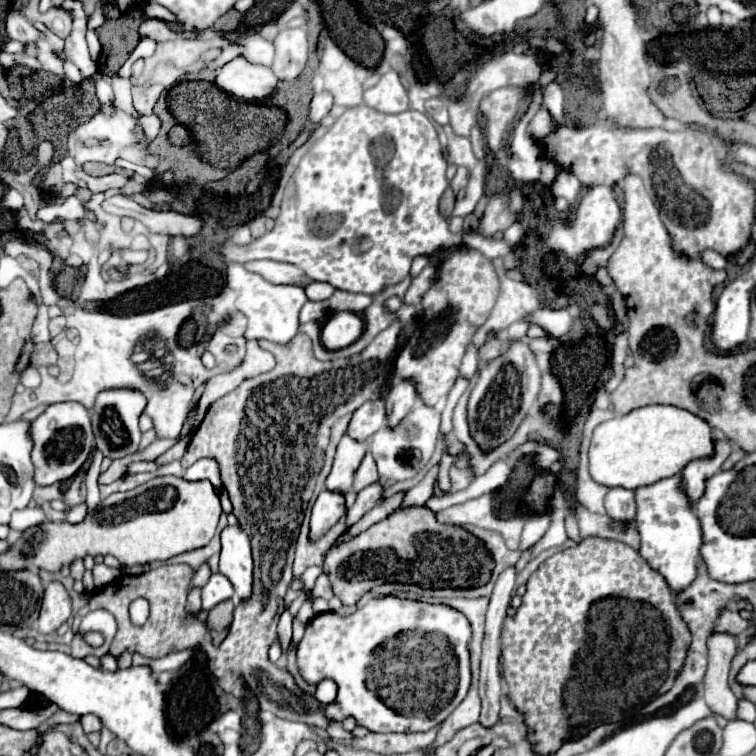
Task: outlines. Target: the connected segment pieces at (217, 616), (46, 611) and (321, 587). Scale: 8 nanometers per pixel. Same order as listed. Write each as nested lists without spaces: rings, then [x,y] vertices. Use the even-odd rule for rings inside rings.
[[[222,601],[222,603],[218,603],[218,605],[208,613],[206,625],[208,625],[208,629],[210,629],[210,635],[212,635],[212,643],[214,643],[214,645],[222,643],[222,639],[226,637],[228,627],[230,627],[230,623],[232,623],[232,611],[234,611],[234,603],[232,603],[232,601]]]
[[[50,583],[42,599],[38,631],[56,633],[58,627],[70,619],[70,615],[72,615],[72,603],[66,589],[62,587],[62,583]]]
[[[322,573],[318,579],[316,579],[316,583],[314,583],[314,589],[312,589],[312,593],[314,593],[314,597],[322,597],[322,599],[332,599],[332,587],[330,587],[330,581],[328,581],[328,575],[326,573]]]

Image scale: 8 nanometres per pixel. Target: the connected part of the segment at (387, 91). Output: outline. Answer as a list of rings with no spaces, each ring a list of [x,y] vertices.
[[[388,71],[378,85],[364,93],[366,105],[382,113],[402,113],[408,109],[408,93],[396,71]]]

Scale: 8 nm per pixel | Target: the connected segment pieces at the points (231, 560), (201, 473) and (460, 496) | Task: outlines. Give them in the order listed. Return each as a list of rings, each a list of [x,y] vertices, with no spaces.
[[[228,525],[220,533],[220,573],[234,585],[236,597],[246,599],[252,587],[250,537],[238,525]]]
[[[198,459],[192,467],[187,468],[184,479],[188,481],[210,480],[215,491],[220,496],[223,512],[226,514],[232,513],[232,504],[226,491],[222,487],[220,467],[218,467],[218,461],[216,459]]]
[[[498,461],[496,465],[492,465],[492,467],[490,467],[490,471],[488,471],[486,475],[482,475],[482,477],[474,479],[474,481],[472,481],[472,485],[470,485],[468,489],[464,489],[453,495],[442,496],[448,499],[448,501],[446,501],[448,505],[446,505],[444,509],[464,503],[468,501],[468,499],[480,497],[480,495],[484,495],[484,493],[492,493],[492,491],[500,489],[500,487],[508,481],[511,472],[512,469],[508,467],[504,461]]]

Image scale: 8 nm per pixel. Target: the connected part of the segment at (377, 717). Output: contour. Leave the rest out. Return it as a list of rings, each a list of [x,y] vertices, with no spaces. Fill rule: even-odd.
[[[386,595],[370,599],[364,607],[346,617],[340,617],[334,611],[316,615],[306,625],[306,635],[298,645],[296,663],[298,673],[306,683],[318,685],[326,677],[338,685],[336,703],[324,705],[322,709],[330,723],[340,723],[352,717],[358,727],[366,727],[372,733],[422,733],[440,725],[466,697],[470,687],[470,637],[470,623],[460,611],[444,605]],[[442,635],[448,639],[454,655],[448,651],[448,643]],[[366,683],[378,685],[376,689],[370,689]],[[440,691],[452,693],[448,703],[450,707],[442,707],[442,711],[434,715],[434,693]],[[410,693],[412,711],[416,713],[410,717],[392,707],[384,707],[384,701],[380,699],[404,699],[410,697]],[[428,693],[432,693],[432,705],[426,701],[426,697],[430,697]]]

